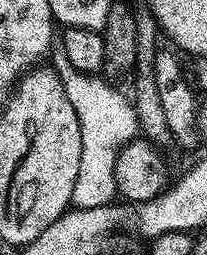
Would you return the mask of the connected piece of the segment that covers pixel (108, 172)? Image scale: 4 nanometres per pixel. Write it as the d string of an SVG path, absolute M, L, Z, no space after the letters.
M54 48L52 57L52 68L57 70L63 91L67 91L71 107L75 107L75 115L79 115L83 139L83 155L79 155L79 175L75 175L72 208L86 209L114 204L117 197L115 159L121 148L139 133L133 102L115 86L108 85L104 76L84 73L79 71L79 67L71 67L71 59L67 59L64 49Z

